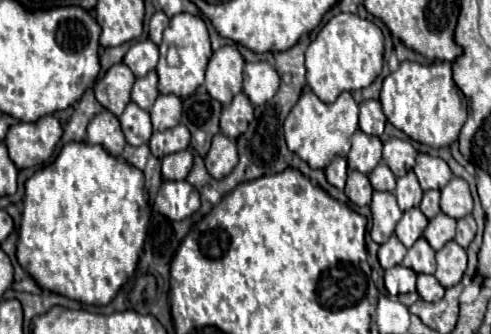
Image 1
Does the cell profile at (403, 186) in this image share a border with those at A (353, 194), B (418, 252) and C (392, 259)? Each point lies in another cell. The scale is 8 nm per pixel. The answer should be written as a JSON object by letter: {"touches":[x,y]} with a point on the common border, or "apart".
{"A":"apart","B":"apart","C":"apart"}

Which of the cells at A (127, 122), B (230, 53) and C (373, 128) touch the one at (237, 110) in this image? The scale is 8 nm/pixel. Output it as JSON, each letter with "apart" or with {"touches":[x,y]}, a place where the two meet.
{"A":"apart","B":{"touches":[232,99]},"C":"apart"}

